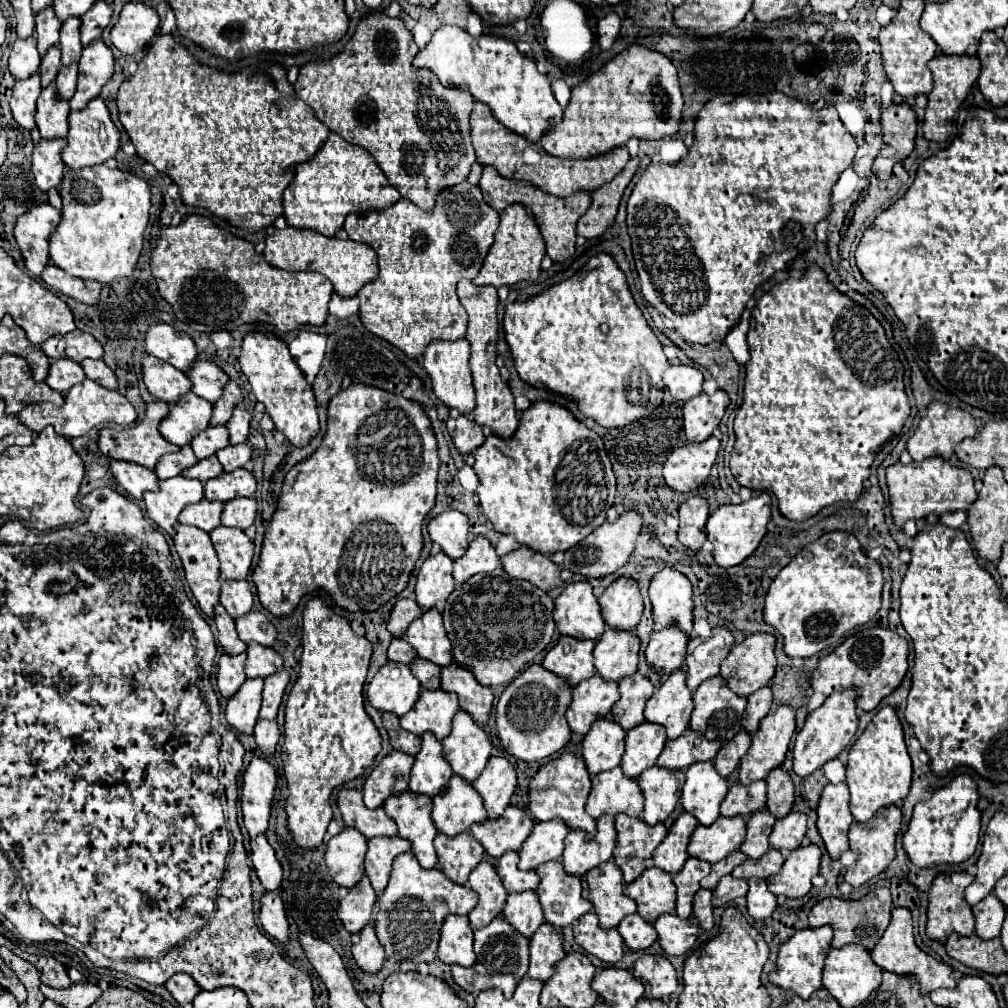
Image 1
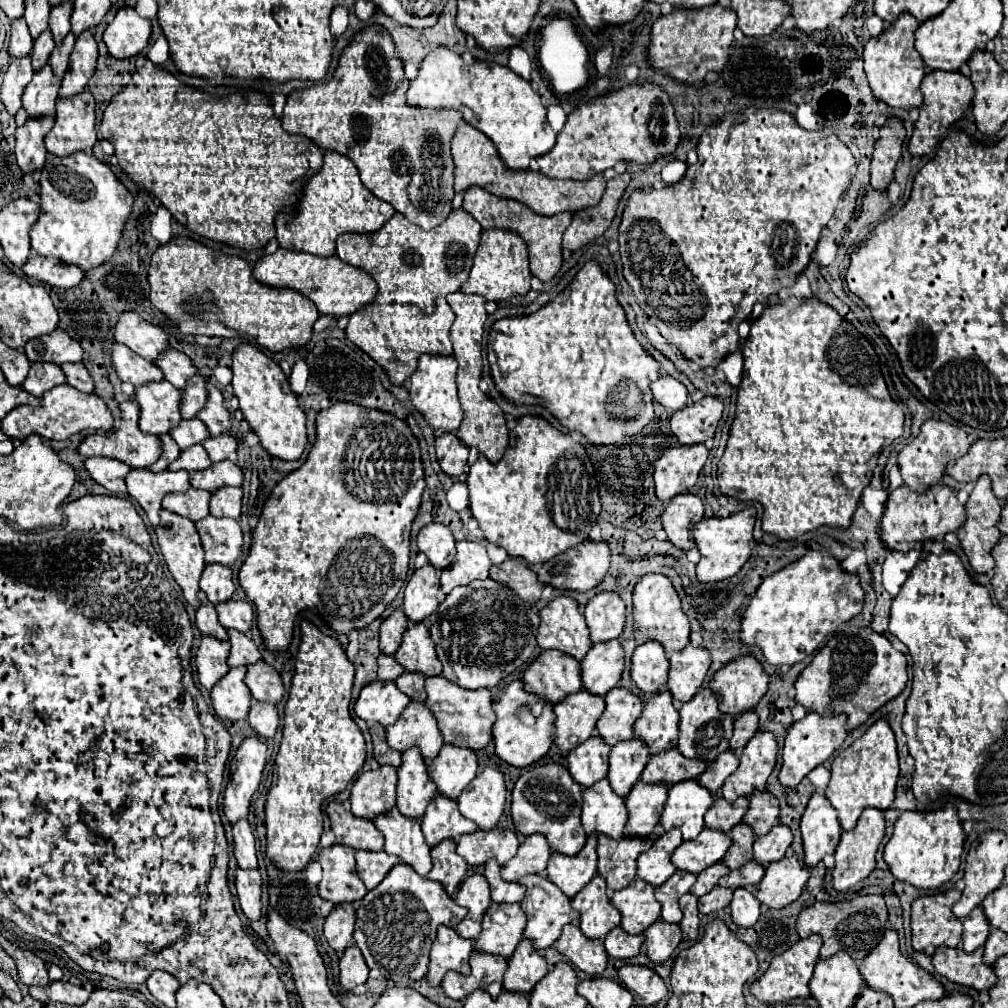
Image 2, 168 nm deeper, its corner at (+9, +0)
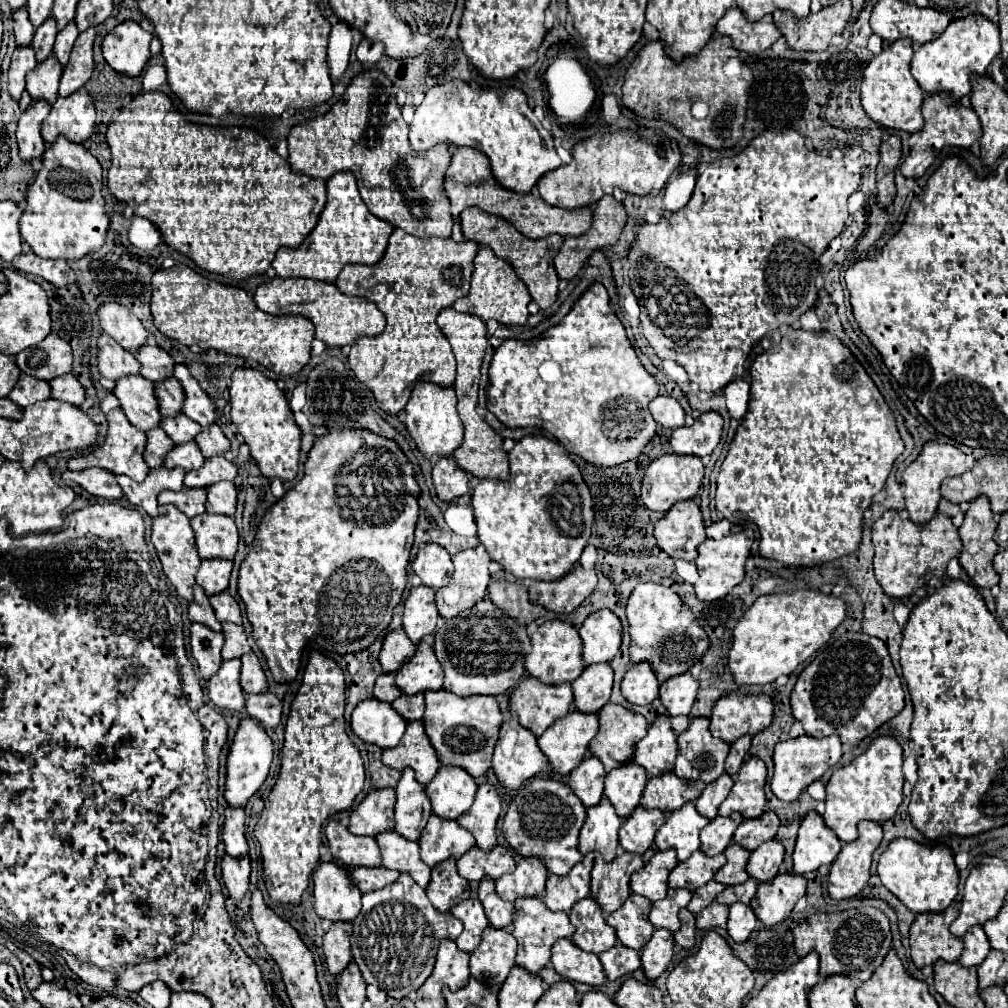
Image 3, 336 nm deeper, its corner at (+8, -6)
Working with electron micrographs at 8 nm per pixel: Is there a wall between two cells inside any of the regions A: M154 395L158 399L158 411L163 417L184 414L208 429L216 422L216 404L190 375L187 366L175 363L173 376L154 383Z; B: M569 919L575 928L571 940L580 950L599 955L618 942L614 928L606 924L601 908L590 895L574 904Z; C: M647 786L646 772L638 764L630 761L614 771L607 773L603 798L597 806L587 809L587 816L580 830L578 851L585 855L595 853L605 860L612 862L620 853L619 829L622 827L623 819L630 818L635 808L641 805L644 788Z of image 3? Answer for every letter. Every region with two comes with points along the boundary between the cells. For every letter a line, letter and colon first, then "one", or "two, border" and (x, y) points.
A: two, border (172, 377), (180, 384), (184, 393), (184, 401), (180, 409), (181, 413)
B: one
C: two, border (603, 797), (609, 801), (615, 813), (622, 819)

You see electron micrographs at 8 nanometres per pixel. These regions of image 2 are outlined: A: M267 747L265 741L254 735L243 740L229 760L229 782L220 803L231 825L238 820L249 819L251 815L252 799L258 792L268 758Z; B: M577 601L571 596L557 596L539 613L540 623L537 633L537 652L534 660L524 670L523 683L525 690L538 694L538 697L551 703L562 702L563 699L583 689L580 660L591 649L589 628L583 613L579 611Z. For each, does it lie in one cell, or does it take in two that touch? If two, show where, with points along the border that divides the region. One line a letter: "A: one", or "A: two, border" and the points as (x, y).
A: one
B: two, border (539, 650), (556, 648), (568, 653), (579, 661)

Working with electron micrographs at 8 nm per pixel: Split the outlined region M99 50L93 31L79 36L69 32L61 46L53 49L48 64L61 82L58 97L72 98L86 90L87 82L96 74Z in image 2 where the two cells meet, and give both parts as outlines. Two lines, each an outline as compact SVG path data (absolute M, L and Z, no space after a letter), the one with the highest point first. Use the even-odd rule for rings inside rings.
M86 31L76 36L73 51L71 51L69 66L60 81L58 97L72 98L86 90L87 82L96 74L99 50L93 31Z
M69 32L61 43L61 46L53 49L49 56L48 64L51 66L55 77L61 81L69 66L71 51L75 45L76 37Z

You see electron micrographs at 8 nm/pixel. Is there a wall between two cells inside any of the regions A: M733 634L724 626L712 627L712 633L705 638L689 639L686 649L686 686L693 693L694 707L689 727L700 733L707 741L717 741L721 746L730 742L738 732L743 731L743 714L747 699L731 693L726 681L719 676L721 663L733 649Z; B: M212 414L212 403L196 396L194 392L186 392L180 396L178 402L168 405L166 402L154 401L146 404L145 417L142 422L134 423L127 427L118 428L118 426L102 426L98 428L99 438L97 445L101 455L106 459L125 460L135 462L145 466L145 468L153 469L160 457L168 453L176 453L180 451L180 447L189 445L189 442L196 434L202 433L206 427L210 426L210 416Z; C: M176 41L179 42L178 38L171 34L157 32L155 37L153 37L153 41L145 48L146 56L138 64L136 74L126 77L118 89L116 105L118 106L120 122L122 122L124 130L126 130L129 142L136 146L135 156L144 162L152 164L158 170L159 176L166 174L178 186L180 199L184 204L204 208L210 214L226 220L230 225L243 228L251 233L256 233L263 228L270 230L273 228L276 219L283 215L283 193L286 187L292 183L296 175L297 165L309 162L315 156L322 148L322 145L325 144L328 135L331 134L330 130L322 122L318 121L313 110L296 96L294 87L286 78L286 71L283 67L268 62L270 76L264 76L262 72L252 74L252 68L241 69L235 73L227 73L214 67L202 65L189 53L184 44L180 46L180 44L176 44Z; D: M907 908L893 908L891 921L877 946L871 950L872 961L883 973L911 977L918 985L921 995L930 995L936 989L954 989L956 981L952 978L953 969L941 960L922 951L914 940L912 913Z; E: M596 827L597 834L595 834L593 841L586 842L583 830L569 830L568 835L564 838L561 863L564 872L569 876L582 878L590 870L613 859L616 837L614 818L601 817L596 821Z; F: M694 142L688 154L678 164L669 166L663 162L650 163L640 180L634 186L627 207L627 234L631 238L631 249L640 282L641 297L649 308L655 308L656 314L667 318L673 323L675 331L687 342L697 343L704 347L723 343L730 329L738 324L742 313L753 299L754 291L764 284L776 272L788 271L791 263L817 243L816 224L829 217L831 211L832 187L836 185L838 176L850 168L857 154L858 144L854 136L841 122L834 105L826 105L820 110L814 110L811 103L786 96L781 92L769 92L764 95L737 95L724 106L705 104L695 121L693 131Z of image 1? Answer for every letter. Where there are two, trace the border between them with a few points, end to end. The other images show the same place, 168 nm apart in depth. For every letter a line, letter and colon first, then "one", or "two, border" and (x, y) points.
A: two, border (718, 676), (714, 675), (706, 679), (693, 693)
B: two, border (171, 405), (159, 421), (157, 429), (168, 441), (179, 447)
C: one
D: one
E: one
F: one

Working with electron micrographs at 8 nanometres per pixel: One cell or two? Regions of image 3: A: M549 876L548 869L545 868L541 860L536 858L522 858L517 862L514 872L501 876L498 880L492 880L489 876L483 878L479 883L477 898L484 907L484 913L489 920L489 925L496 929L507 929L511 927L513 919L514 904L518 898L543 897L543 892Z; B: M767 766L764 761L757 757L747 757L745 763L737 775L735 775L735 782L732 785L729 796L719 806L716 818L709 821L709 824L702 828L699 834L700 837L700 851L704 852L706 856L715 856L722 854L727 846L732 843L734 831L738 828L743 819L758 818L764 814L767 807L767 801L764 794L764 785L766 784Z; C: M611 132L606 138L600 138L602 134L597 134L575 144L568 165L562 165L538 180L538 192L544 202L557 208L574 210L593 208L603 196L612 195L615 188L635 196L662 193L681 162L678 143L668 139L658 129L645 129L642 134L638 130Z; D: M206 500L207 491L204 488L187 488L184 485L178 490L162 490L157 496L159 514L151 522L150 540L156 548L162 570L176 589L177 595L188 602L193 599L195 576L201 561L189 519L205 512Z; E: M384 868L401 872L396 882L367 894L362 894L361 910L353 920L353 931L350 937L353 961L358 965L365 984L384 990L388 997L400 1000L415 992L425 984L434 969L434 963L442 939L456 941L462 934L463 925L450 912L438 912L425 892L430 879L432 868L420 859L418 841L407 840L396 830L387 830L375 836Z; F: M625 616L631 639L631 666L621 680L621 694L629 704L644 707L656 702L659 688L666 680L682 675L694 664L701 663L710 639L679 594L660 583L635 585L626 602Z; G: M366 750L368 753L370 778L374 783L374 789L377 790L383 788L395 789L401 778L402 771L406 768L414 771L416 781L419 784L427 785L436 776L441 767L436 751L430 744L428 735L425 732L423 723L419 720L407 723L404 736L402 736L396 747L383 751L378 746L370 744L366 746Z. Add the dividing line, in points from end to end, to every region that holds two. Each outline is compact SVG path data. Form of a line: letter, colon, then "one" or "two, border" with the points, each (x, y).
A: two, border (495, 881), (495, 892), (502, 899), (512, 902)
B: two, border (717, 815), (727, 816), (737, 812), (743, 818)
C: one
D: two, border (159, 505), (172, 504), (189, 518)
E: two, border (401, 873), (407, 874), (424, 889)
F: two, border (631, 664), (638, 661), (646, 661), (653, 671), (655, 678), (661, 684)
G: two, border (383, 751), (380, 757), (381, 761), (386, 766), (401, 772)

